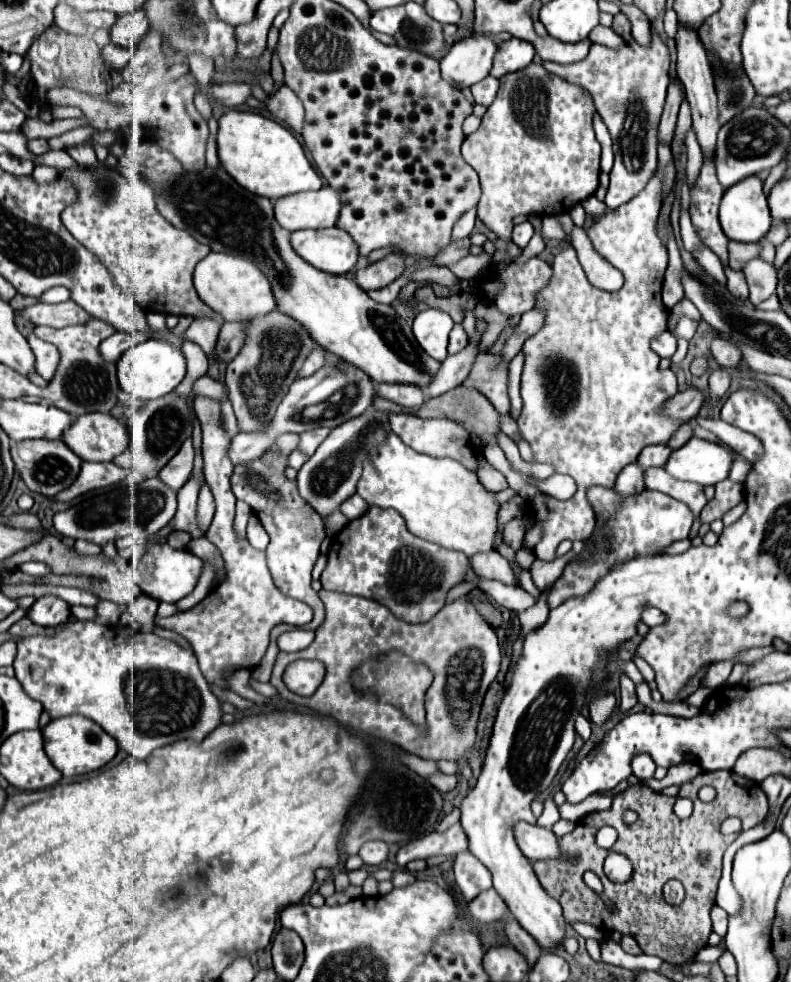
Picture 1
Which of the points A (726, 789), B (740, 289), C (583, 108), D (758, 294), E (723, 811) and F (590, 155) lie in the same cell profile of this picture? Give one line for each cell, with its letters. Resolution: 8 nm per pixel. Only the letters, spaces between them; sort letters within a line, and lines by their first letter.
A E
B
C F
D

